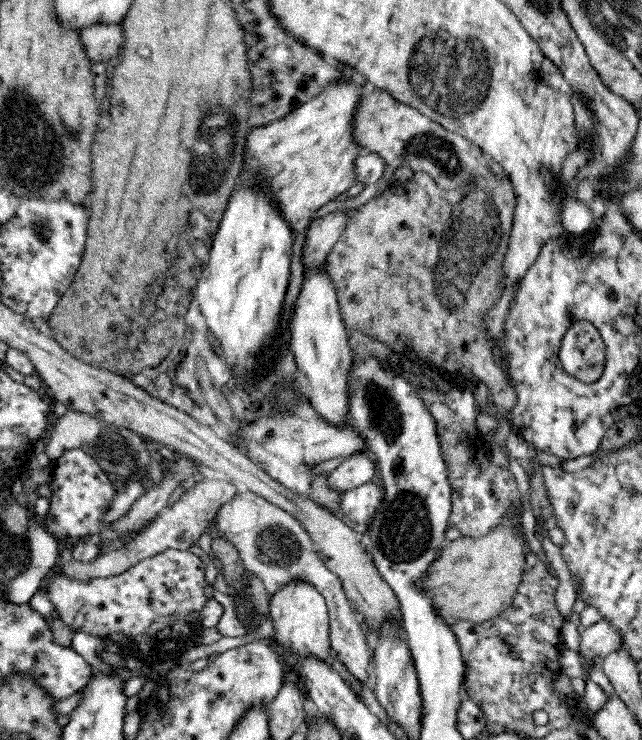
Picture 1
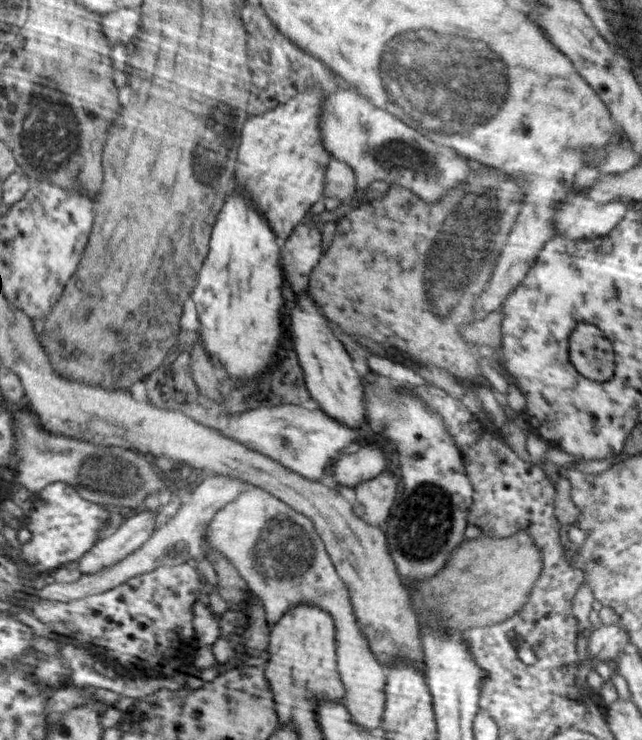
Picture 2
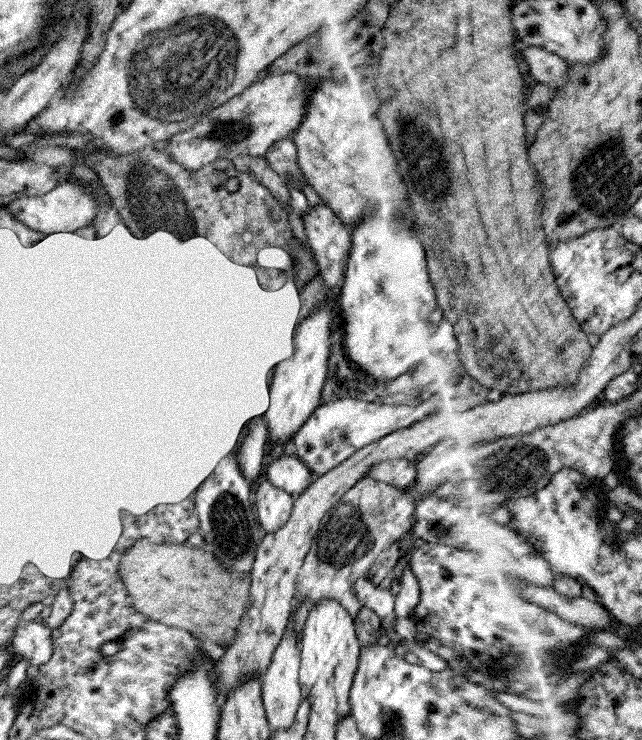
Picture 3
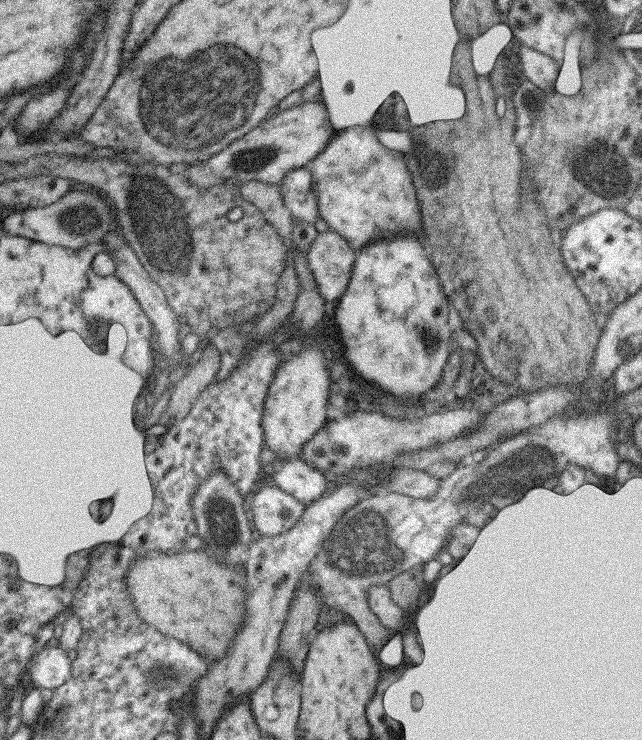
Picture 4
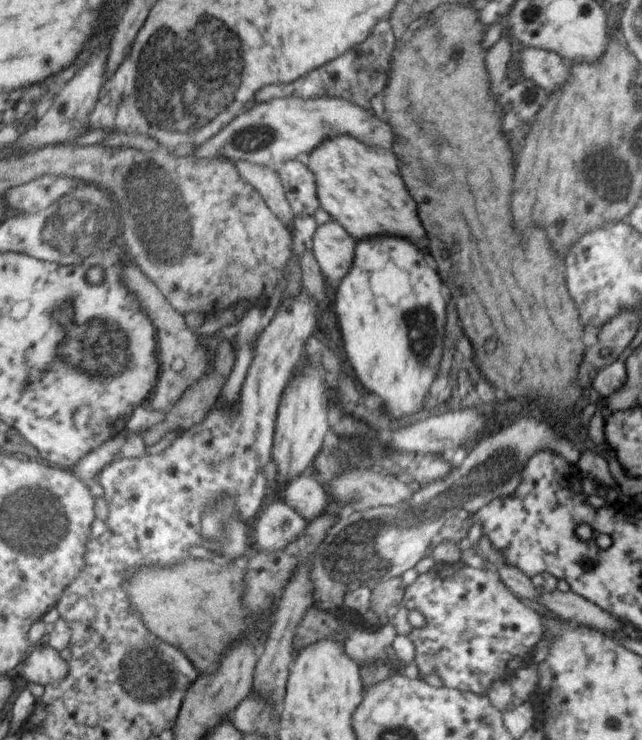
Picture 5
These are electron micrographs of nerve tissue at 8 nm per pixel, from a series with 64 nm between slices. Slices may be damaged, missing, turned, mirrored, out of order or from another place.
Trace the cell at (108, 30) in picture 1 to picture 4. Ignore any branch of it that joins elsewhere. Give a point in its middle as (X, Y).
(540, 70)

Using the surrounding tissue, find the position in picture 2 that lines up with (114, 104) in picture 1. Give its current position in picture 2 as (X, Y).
(131, 83)

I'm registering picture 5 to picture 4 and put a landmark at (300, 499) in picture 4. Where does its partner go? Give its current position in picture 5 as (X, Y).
(302, 512)

